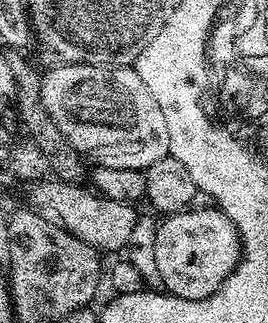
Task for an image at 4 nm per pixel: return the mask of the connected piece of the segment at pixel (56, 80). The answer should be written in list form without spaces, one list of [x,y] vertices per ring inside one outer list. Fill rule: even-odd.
[[[82,62],[57,64],[54,70],[45,70],[41,79],[43,104],[51,112],[51,120],[59,124],[59,132],[71,140],[75,148],[90,163],[107,168],[147,169],[155,160],[170,157],[169,137],[167,136],[167,119],[163,111],[151,96],[147,84],[139,80],[136,69],[128,66],[88,66]]]

